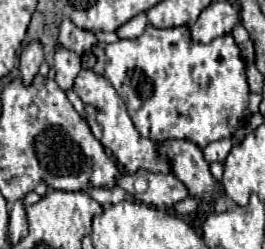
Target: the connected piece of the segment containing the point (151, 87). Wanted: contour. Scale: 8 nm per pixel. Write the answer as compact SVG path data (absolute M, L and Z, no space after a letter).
M147 25L137 39L119 39L105 45L105 77L115 87L117 95L127 105L129 117L139 133L155 143L167 139L191 139L201 149L211 141L233 137L249 101L249 85L245 75L245 63L233 35L221 35L211 43L195 43L189 35L189 27L157 29Z

